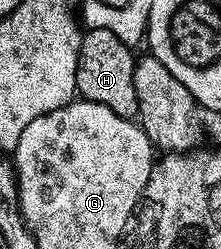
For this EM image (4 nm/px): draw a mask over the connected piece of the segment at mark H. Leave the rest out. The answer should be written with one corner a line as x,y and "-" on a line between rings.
90,29
82,36
79,47
79,63
77,64
77,91
84,100
91,103
103,103
103,107
111,107
115,115
137,117
137,100
135,99
135,53
130,46
119,39
119,35
111,35
111,31

